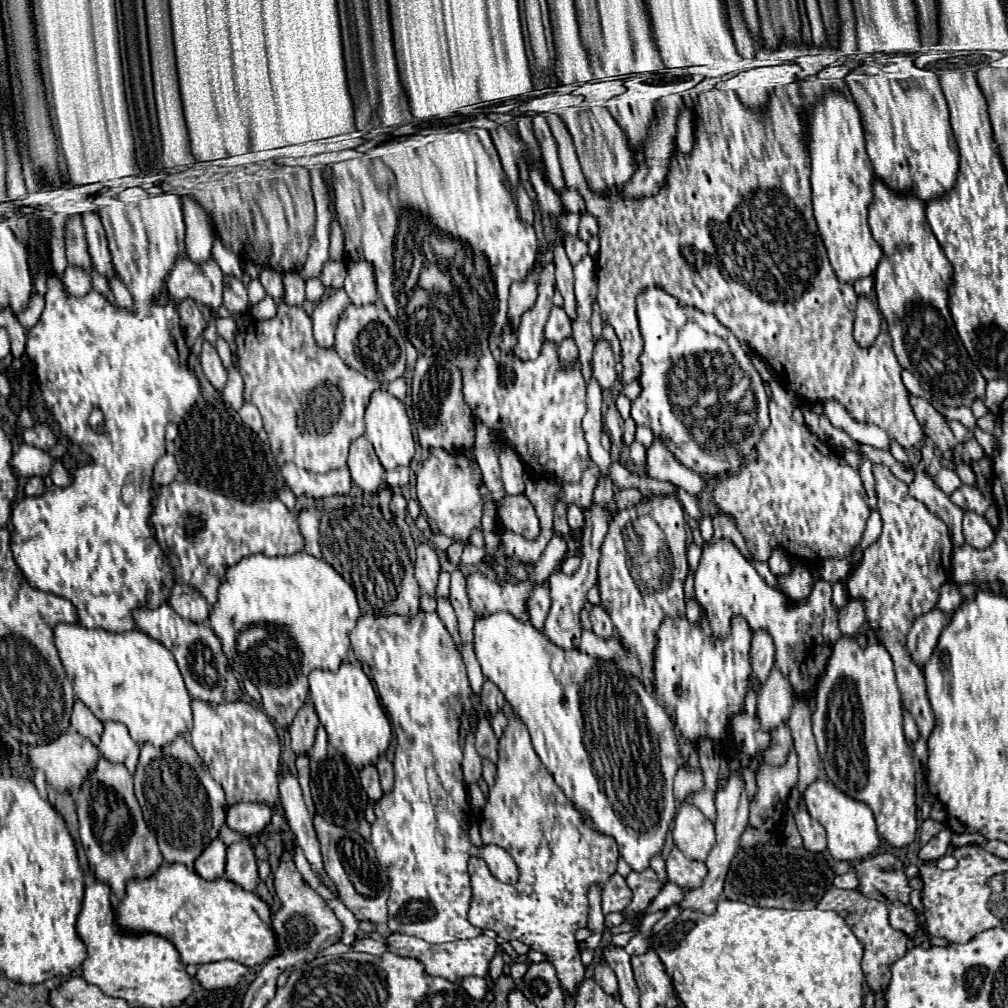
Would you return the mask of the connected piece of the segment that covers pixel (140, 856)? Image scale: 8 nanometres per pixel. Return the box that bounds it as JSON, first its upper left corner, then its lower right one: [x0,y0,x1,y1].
[76,756,162,900]

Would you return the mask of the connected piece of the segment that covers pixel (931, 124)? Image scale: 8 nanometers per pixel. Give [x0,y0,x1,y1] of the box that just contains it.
[846,70,959,202]

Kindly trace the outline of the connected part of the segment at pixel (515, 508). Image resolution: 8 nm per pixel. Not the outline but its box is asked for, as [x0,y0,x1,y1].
[496,494,540,540]

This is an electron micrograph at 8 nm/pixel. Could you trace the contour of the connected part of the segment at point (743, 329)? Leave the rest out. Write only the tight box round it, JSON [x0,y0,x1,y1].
[546,76,922,450]

